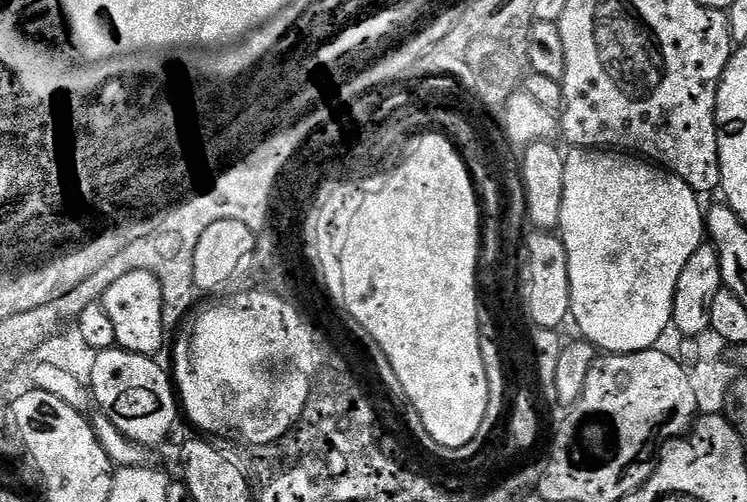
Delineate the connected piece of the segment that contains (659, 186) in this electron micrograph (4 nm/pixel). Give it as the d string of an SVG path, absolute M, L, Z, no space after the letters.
M572 148L564 157L564 197L562 198L562 214L560 215L560 227L558 235L560 240L566 246L566 254L568 255L568 273L570 274L570 302L572 303L571 319L576 319L576 324L580 327L579 335L595 344L597 349L604 354L623 354L626 352L645 352L648 348L656 348L659 340L663 338L664 331L670 328L672 324L672 311L674 310L674 300L676 287L678 286L678 278L682 274L682 270L686 266L686 262L690 262L690 254L694 254L694 250L698 250L700 244L706 240L706 212L702 207L700 209L701 197L686 183L682 178L673 176L671 172L659 167L653 166L651 163L645 162L640 158L633 158L628 154L621 154L616 150L593 150L590 148Z

